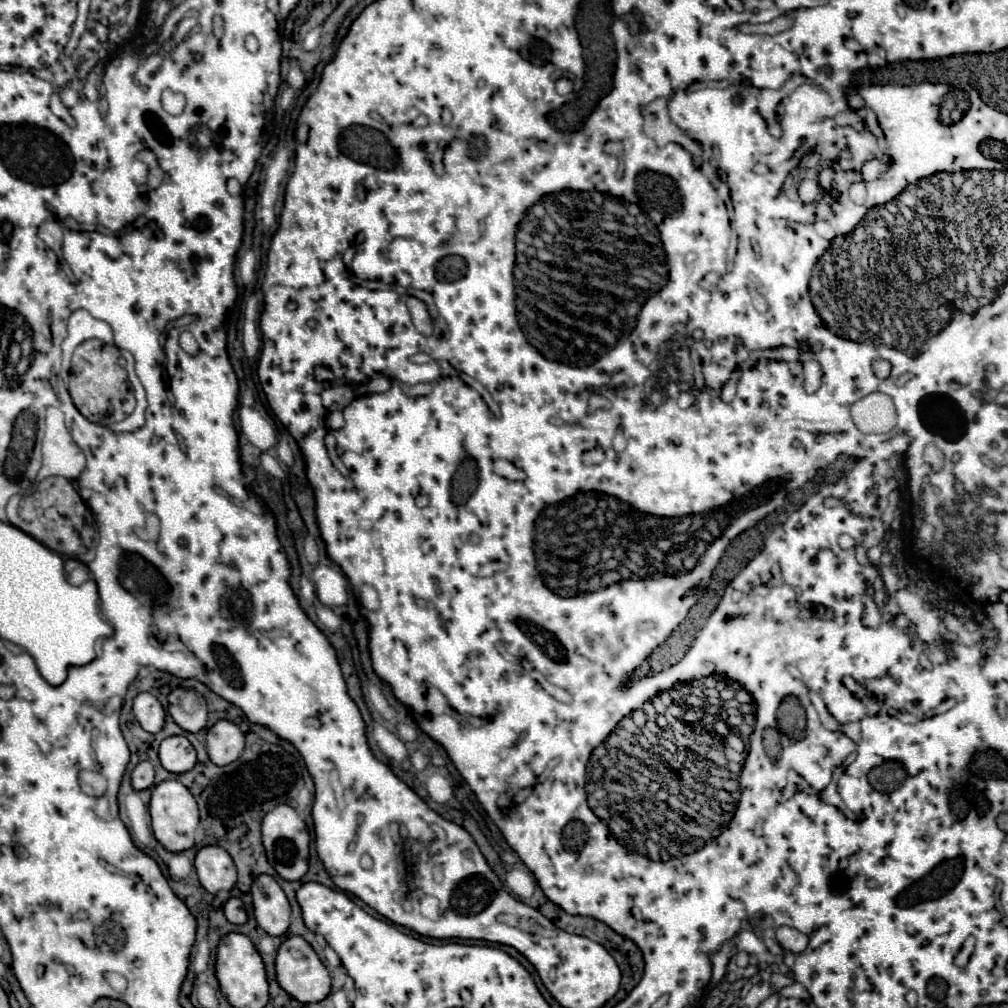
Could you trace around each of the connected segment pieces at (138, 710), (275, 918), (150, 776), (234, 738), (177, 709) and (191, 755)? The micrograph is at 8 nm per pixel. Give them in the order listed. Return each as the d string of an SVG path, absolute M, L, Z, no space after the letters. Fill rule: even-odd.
M142 692L134 698L134 704L132 704L132 712L136 716L136 720L140 722L140 726L146 730L146 732L160 732L162 730L162 724L164 724L164 708L160 706L160 702L148 694L148 692Z
M258 876L252 884L254 918L270 936L286 934L290 926L290 904L282 888L272 876Z
M140 762L132 772L132 788L134 790L146 790L154 784L154 768L150 762Z
M220 720L206 734L206 750L208 750L208 758L216 766L226 766L242 754L244 734L236 724L228 720Z
M174 688L168 694L168 712L186 732L200 732L206 726L206 702L192 688Z
M184 736L164 738L158 750L158 756L160 756L162 766L174 774L188 772L196 764L196 752Z

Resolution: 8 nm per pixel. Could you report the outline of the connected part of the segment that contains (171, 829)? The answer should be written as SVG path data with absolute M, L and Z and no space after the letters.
M164 780L152 788L152 798L148 806L150 818L152 818L152 832L156 840L168 850L168 852L182 852L194 846L194 832L198 828L198 810L196 800L188 792L188 788L176 780Z

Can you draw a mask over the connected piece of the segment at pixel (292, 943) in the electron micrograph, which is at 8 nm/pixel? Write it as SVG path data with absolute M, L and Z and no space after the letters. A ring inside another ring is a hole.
M288 936L284 944L278 948L276 956L276 982L278 986L290 994L294 1000L302 1004L320 1002L330 994L330 976L324 964L320 962L318 954L312 950L312 946L302 936Z

